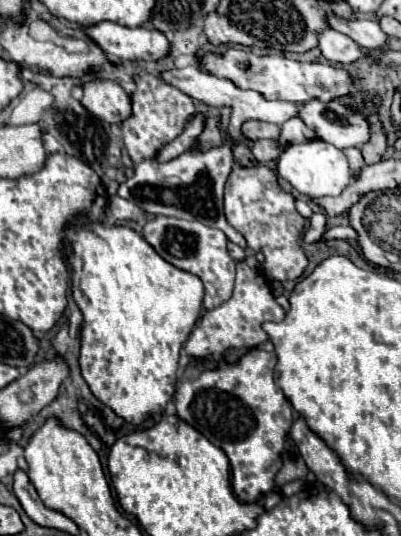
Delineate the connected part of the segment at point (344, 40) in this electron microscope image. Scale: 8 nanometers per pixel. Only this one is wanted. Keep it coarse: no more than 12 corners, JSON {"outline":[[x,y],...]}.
{"outline":[[327,28],[319,34],[323,58],[353,64],[365,58],[349,36]]}

